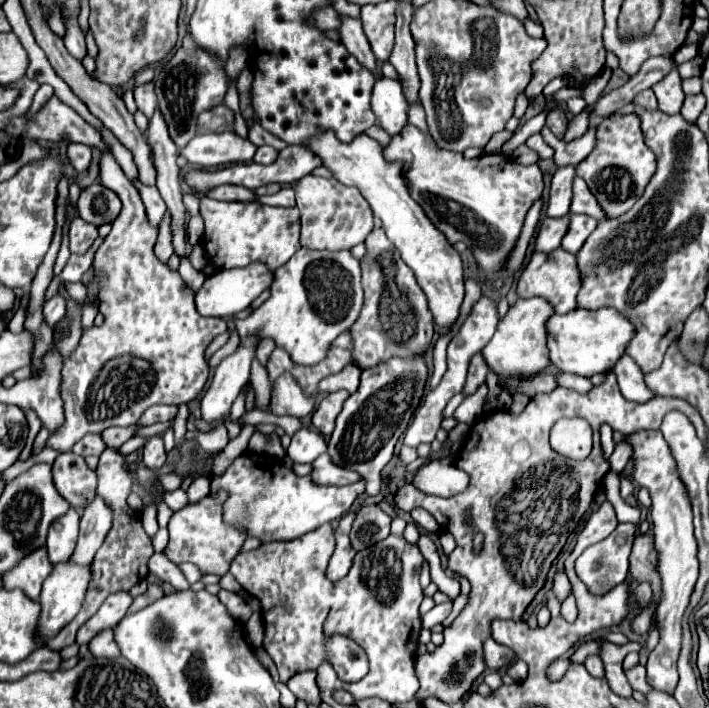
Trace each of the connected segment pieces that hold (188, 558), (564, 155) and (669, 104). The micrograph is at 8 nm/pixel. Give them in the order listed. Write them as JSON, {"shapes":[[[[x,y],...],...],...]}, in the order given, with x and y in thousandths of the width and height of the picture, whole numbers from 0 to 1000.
{"shapes":[[[[307,692],[307,695],[293,698],[291,703],[279,706],[276,712],[265,712],[257,720],[245,723],[245,729],[237,737],[240,766],[231,777],[231,782],[240,794],[245,794],[245,797],[271,794],[279,802],[285,802],[291,811],[310,811],[310,814],[324,805],[324,794],[336,785],[350,754],[344,749],[336,749],[316,737],[319,703],[322,703],[319,692]]],[[[767,175],[767,181],[764,181],[762,189],[764,189],[767,201],[781,209],[781,215],[784,215],[784,218],[781,218],[781,229],[784,229],[787,234],[821,229],[821,226],[832,218],[832,212],[838,209],[838,201],[841,201],[841,178],[832,178],[824,192],[810,195],[810,198],[804,198],[804,201],[787,198],[787,195],[776,186],[776,181],[773,181],[770,175]]],[[[948,99],[934,116],[920,121],[928,147],[934,147],[937,161],[956,161],[959,150],[965,144],[965,130],[959,124],[959,105],[956,99]]]]}

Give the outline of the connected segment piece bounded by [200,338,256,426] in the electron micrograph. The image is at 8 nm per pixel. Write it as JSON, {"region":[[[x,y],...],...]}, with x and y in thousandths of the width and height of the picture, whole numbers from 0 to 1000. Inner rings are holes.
{"region":[[[339,477],[336,497],[316,506],[302,525],[299,542],[285,562],[285,593],[293,599],[319,596],[327,568],[353,537],[353,511],[358,506],[361,477]]]}

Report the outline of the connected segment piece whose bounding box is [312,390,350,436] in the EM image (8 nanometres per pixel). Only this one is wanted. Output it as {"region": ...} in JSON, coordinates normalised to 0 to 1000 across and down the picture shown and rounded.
{"region":[[[477,551],[477,554],[468,554],[463,556],[460,562],[454,562],[454,568],[449,571],[449,576],[443,579],[440,585],[440,599],[446,602],[446,607],[454,613],[454,616],[465,616],[468,607],[471,607],[471,593],[474,588],[482,582],[482,573],[488,568],[494,556],[488,551]]]}

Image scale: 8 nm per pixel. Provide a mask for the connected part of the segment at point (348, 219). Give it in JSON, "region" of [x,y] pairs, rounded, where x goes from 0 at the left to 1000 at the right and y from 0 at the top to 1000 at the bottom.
{"region":[[[434,246],[415,260],[417,291],[423,297],[426,333],[423,345],[437,353],[494,353],[496,347],[513,342],[513,336],[528,322],[525,297],[505,266],[485,263],[471,251],[451,251]]]}

